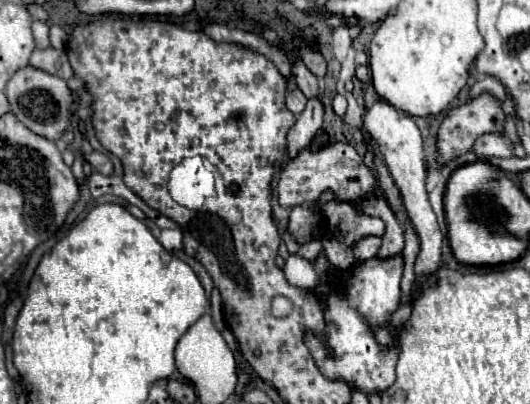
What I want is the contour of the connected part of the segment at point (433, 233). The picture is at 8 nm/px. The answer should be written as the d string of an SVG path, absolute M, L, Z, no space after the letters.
M386 101L374 103L370 109L366 109L362 119L364 119L364 129L376 141L378 151L382 153L382 157L384 157L400 193L402 193L404 209L406 209L406 213L408 213L408 217L414 225L414 229L418 231L420 255L416 259L416 275L418 275L418 279L422 275L432 275L442 263L442 249L440 249L442 247L442 233L438 229L436 215L430 207L428 193L424 189L426 165L424 165L424 147L422 147L422 137L420 137L418 125L414 123L414 119L410 115L406 115L404 111L388 105Z

